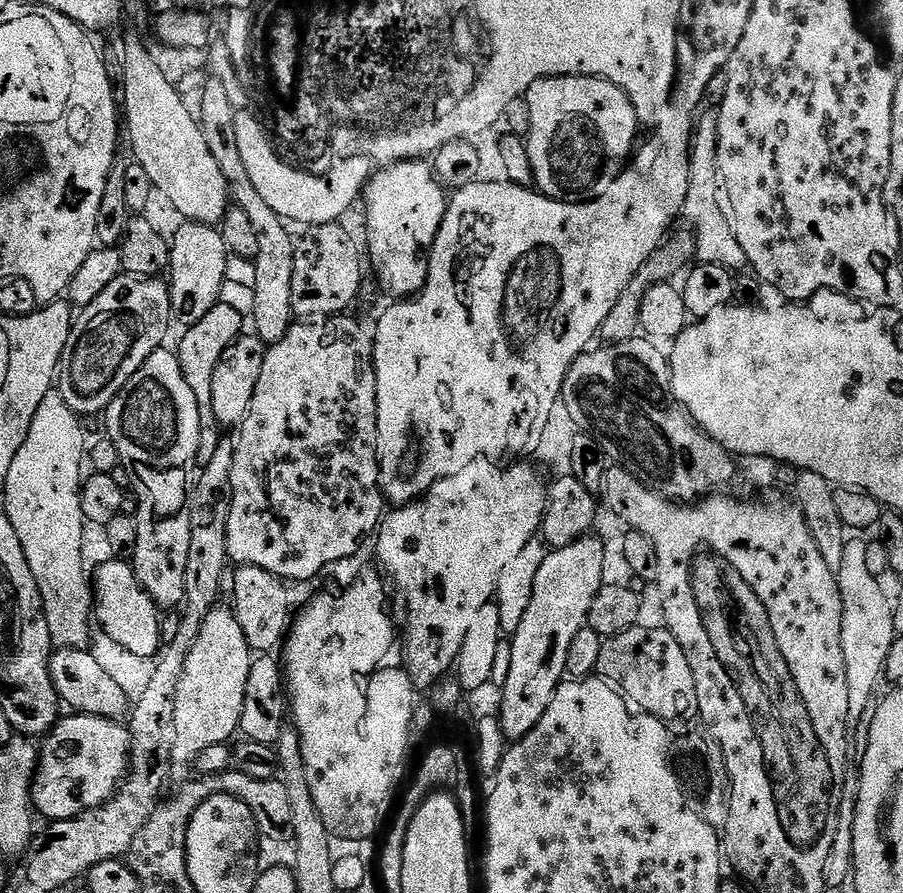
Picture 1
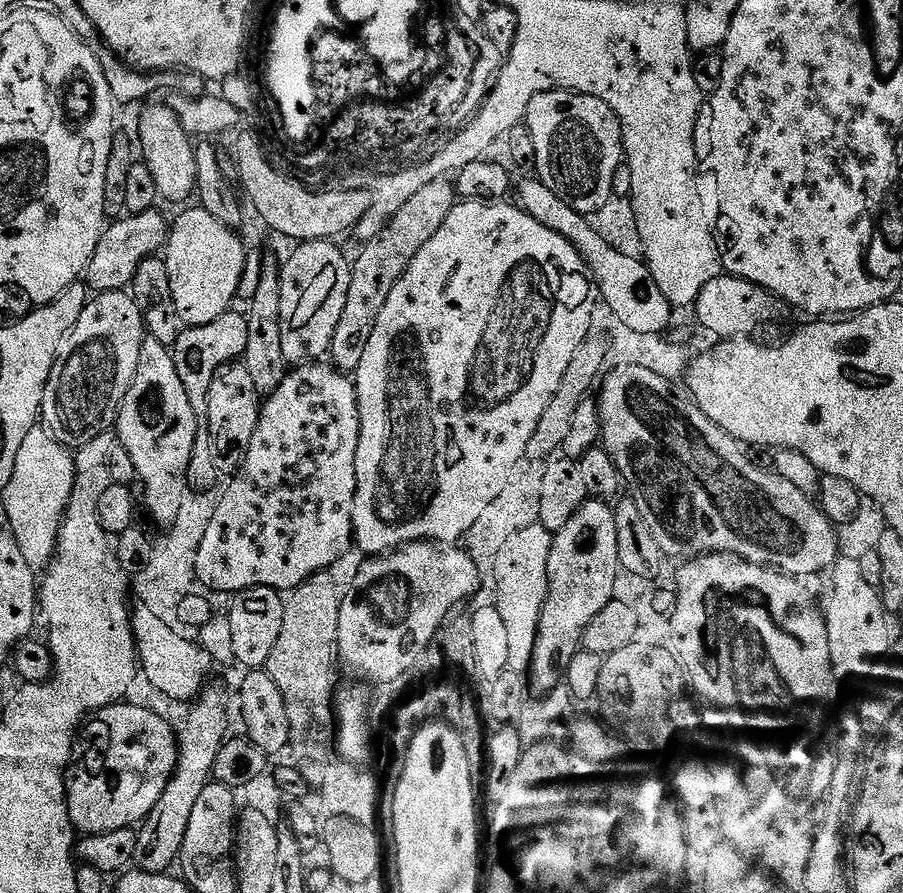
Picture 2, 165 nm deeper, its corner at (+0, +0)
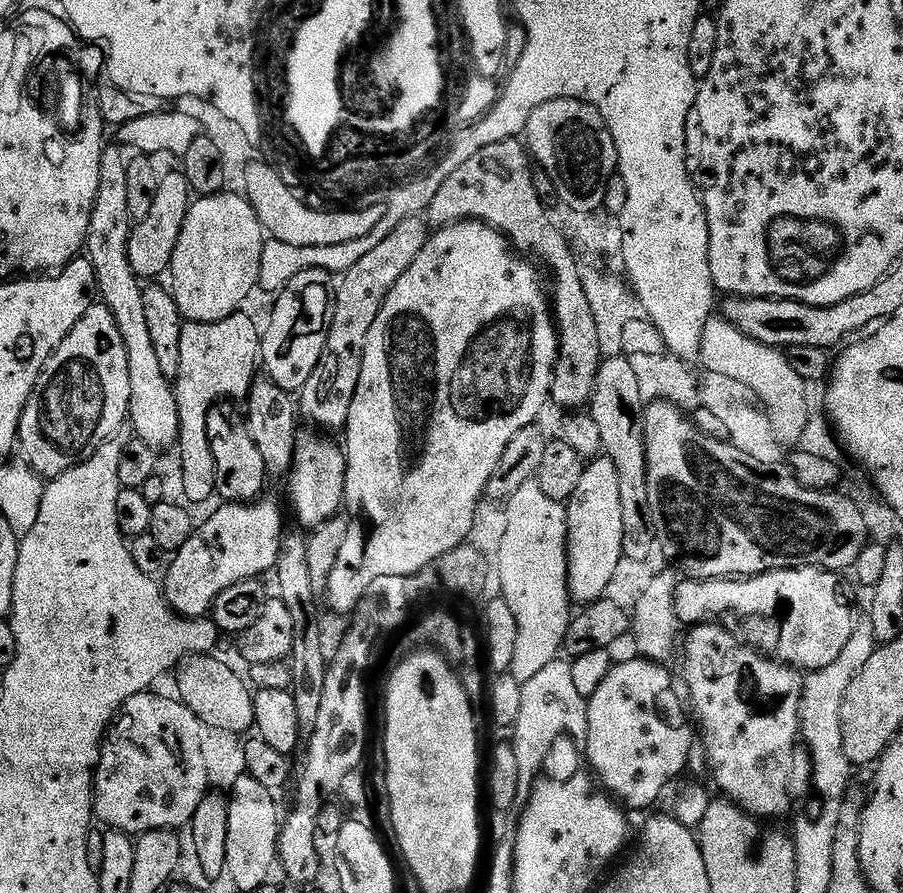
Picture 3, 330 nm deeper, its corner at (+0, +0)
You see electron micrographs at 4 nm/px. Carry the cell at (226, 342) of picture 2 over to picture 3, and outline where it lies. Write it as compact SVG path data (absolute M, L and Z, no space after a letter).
M243 311L234 313L230 318L222 318L218 322L206 322L205 324L193 324L191 322L185 323L182 330L182 359L178 365L178 374L174 381L176 389L176 401L178 402L178 418L180 419L180 439L178 441L178 484L182 489L182 496L189 500L189 505L204 506L209 503L208 499L213 499L216 496L216 483L214 482L214 454L210 450L210 438L206 430L206 422L210 418L210 410L215 404L221 403L225 398L236 398L232 396L240 396L240 398L247 397L252 381L258 375L258 361L260 360L260 341L262 339L261 329L256 329L256 324L250 317L244 316Z

